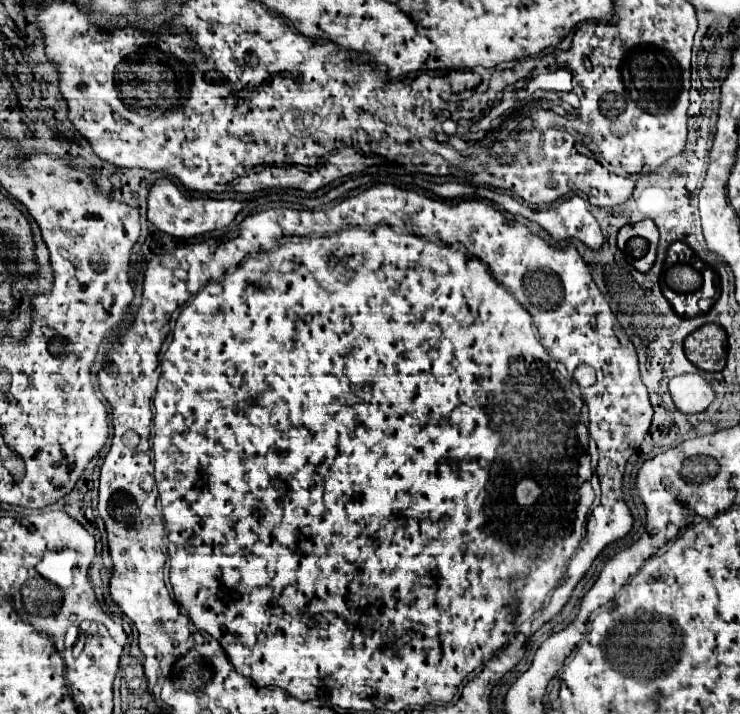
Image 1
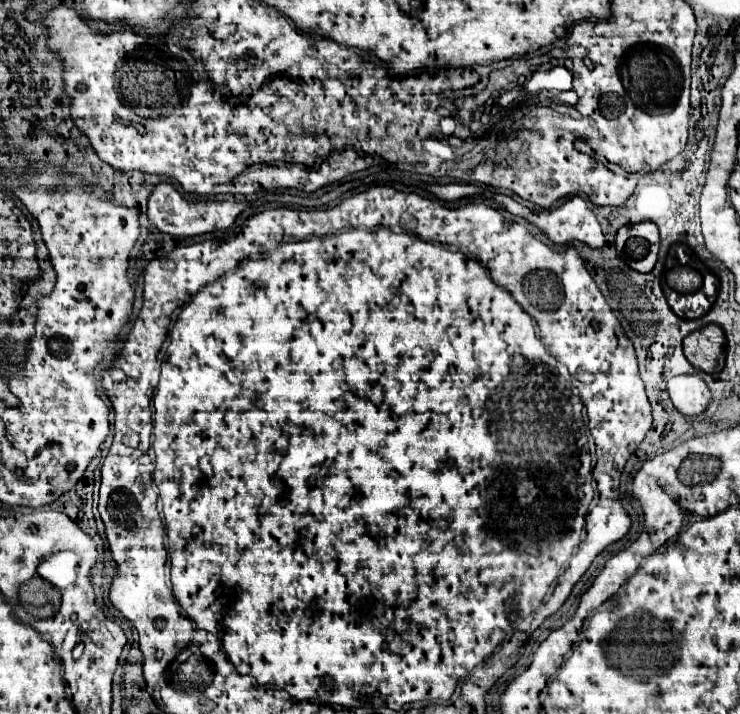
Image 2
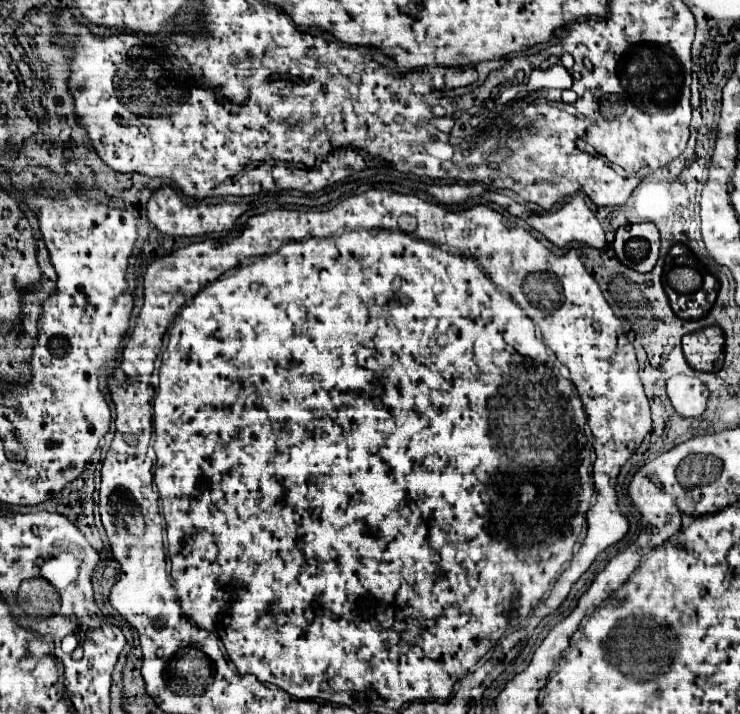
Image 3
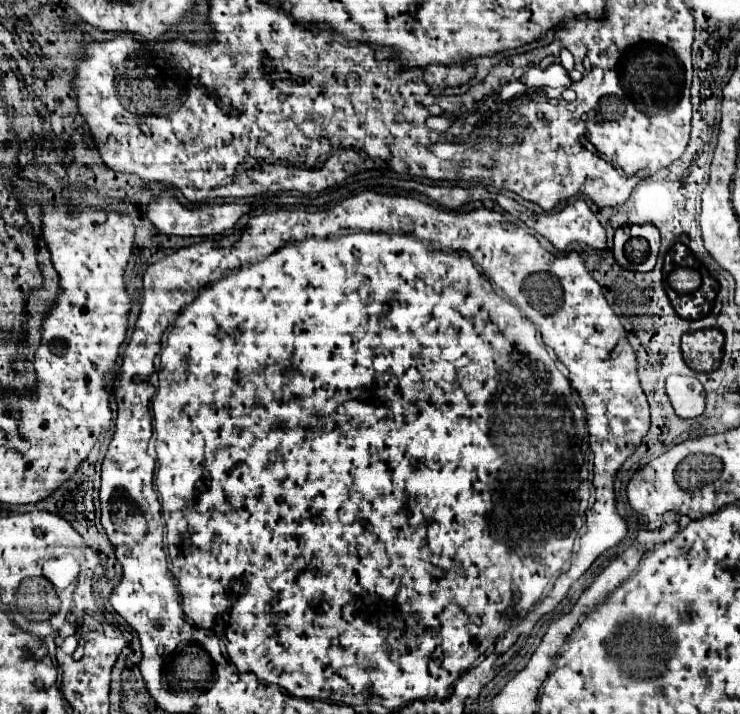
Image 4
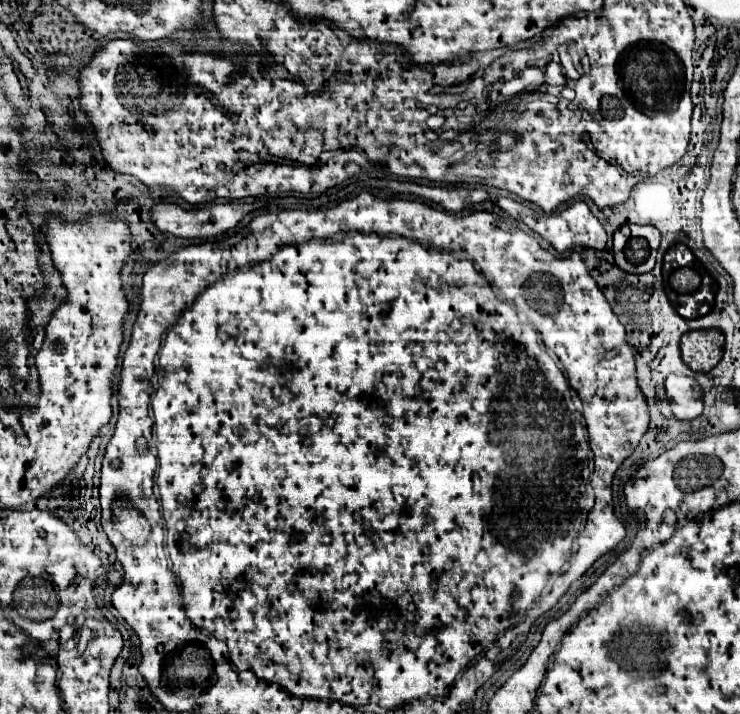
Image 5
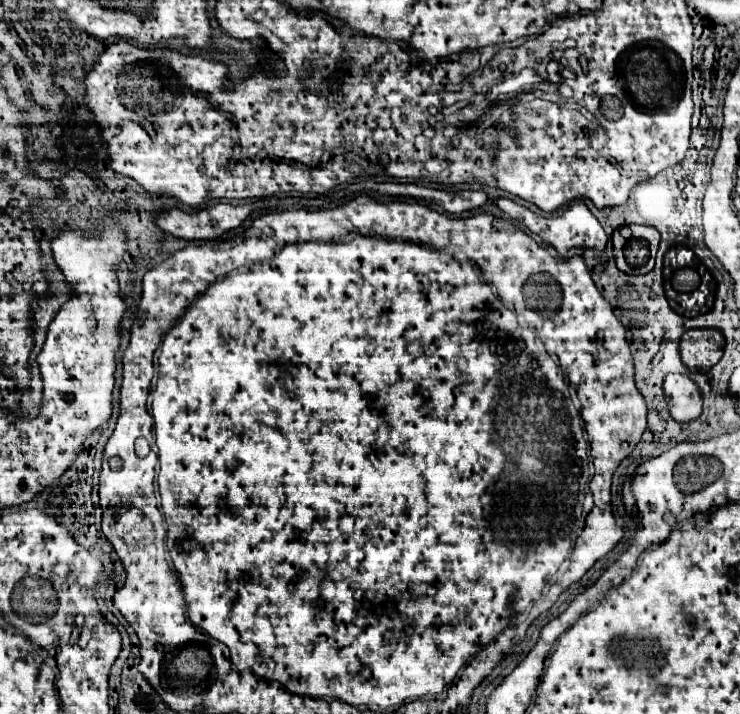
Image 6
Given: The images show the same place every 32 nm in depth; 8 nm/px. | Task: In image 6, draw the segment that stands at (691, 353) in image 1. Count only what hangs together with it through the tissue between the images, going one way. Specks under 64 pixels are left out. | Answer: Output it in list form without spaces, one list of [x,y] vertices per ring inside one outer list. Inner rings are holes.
[[[716,328],[686,330],[680,340],[680,356],[690,372],[708,372],[720,358],[724,336]]]

